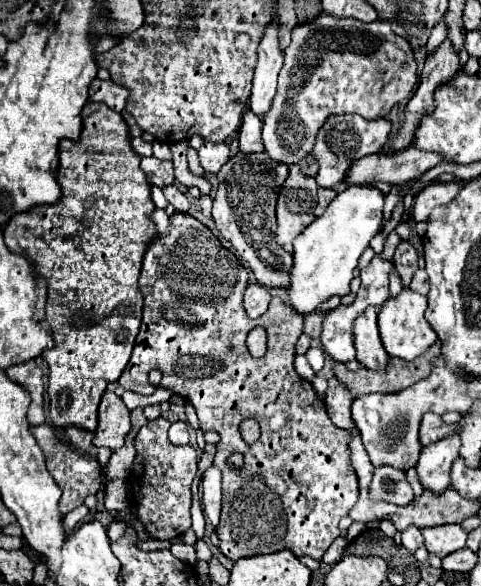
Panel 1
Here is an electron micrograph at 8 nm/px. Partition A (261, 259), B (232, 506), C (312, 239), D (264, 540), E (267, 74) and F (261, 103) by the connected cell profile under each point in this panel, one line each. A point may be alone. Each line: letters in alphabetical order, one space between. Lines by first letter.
A
B D
C
E F

